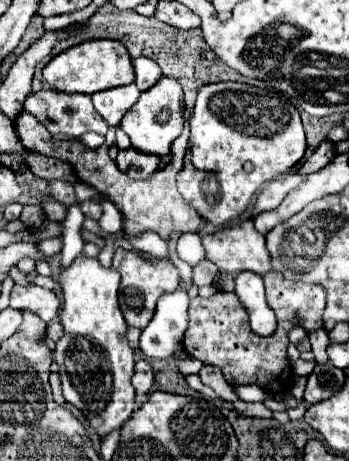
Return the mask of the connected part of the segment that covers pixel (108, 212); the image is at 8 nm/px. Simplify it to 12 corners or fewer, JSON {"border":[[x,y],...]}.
{"border":[[99,196],[93,200],[103,204],[99,226],[107,232],[121,232],[121,212],[109,200]]}

